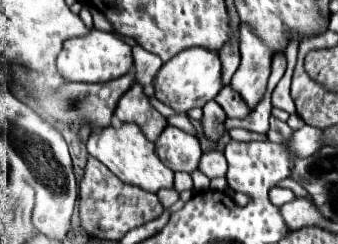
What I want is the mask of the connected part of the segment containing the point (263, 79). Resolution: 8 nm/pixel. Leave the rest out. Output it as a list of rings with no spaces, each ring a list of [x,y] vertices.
[[[248,23],[240,25],[240,55],[242,61],[230,81],[230,87],[234,87],[250,111],[254,111],[268,91],[272,49],[258,35],[254,35]]]

